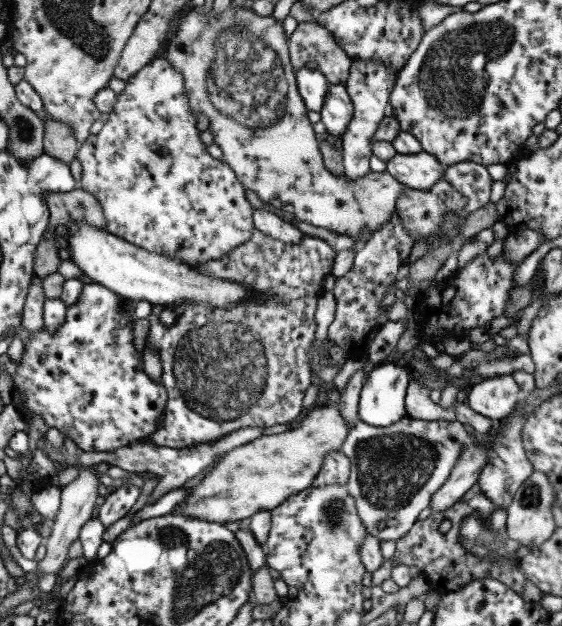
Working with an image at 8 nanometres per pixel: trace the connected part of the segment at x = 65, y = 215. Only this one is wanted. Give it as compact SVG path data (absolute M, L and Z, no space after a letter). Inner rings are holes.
M75 188L68 193L47 194L46 204L51 210L51 224L81 223L106 231L108 221L105 219L103 208L95 195L81 188Z

